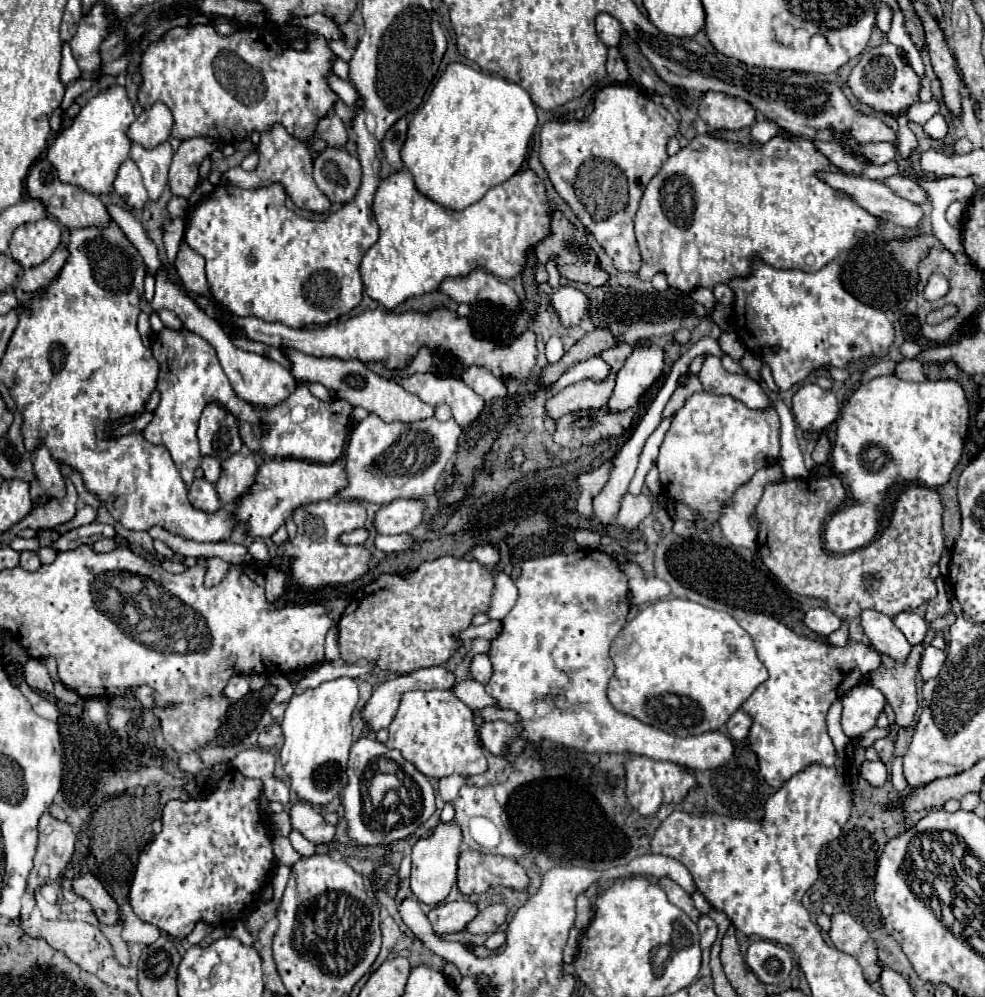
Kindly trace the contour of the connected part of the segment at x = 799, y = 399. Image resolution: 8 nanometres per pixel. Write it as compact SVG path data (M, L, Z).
M804 384L792 398L792 414L804 432L824 432L838 418L838 400L832 390Z

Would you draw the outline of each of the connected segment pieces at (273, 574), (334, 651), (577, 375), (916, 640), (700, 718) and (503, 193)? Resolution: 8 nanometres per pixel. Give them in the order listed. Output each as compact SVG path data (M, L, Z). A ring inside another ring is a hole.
M268 568L266 570L266 598L268 602L276 602L278 596L284 592L288 584L288 576L278 570L278 568Z
M332 626L328 636L326 636L326 662L334 660L334 658L340 658L340 652L338 652L338 628Z
M598 356L584 360L576 366L572 366L568 372L564 372L552 386L550 386L550 396L558 394L560 390L564 390L566 386L584 380L584 378L592 378L592 380L604 380L608 376L608 366L604 366L604 362L600 362Z
M900 612L892 618L894 626L906 636L910 644L920 644L928 632L928 624L916 612Z
M671 586L668 600L658 600L654 604L644 606L638 612L638 616L630 620L612 642L610 654L616 672L608 684L610 704L616 710L638 718L644 724L656 726L658 730L676 736L704 734L724 726L728 718L742 706L742 702L762 682L768 680L768 670L760 662L748 632L731 616L731 613L736 612L746 614L754 614L754 612L736 611L742 609L726 604L720 606L718 603L692 590L688 590L688 598L676 596Z
M406 170L390 174L380 182L372 206L380 226L380 238L364 254L360 264L360 276L366 286L366 294L386 310L392 310L408 298L434 292L446 276L468 274L474 268L484 268L502 280L514 278L526 264L526 250L546 238L550 230L546 202L548 196L544 194L544 186L530 170L516 172L510 180L490 188L482 200L464 210L450 210L422 196L414 186L412 174Z

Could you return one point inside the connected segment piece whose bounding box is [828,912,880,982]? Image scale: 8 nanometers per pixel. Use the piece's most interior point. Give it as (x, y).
(848, 936)

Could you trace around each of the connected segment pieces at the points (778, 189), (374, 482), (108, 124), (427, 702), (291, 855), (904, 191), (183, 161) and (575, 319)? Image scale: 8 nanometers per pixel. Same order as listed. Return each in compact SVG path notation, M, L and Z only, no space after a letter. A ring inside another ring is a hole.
M708 134L696 136L694 140L690 140L690 144L686 148L682 148L676 156L670 156L668 162L660 168L660 172L650 180L650 184L644 190L640 208L636 212L636 220L634 220L634 228L636 228L636 238L638 238L638 246L642 252L642 268L638 272L638 276L642 280L652 280L654 274L662 272L668 278L668 284L672 288L678 288L682 292L690 292L698 286L704 288L712 288L716 284L726 284L728 278L732 276L744 276L750 270L750 260L752 256L760 256L766 264L770 264L772 268L782 268L782 270L808 270L808 272L818 272L822 266L826 266L828 262L832 262L840 252L848 250L850 246L854 246L856 242L856 232L874 232L878 228L878 220L874 216L870 216L866 210L862 210L860 206L856 206L856 202L852 202L846 194L832 190L828 184L820 182L816 178L816 172L820 170L838 170L834 168L820 152L814 150L812 140L804 140L804 138L794 138L794 140L784 140L784 138L772 138L768 144L760 144L760 142L752 142L748 146L742 144L734 144L734 142L726 142L726 140L716 140L716 138L708 138Z
M368 414L350 434L346 448L348 462L348 490L340 492L340 498L366 500L372 504L390 504L394 500L422 500L428 506L436 506L438 482L450 466L458 446L462 428L454 418L440 422L428 418L424 422L400 424L384 422L376 414Z
M110 86L106 92L90 98L80 108L72 124L50 142L46 158L54 164L62 182L76 184L96 196L108 194L112 190L112 182L120 162L128 158L128 150L132 144L128 138L128 128L134 120L134 106L130 104L126 88Z
M410 690L404 692L400 698L398 712L388 728L388 748L400 750L402 756L416 766L418 772L422 772L428 778L446 778L450 774L458 776L474 776L474 774L484 774L488 770L484 750L480 746L478 734L476 734L476 722L474 722L474 712L460 702L450 690Z
M280 836L274 838L274 856L276 856L276 862L284 866L292 866L294 862L300 860L300 854L290 846L286 838L280 838Z
M890 176L890 178L884 178L882 184L886 184L888 188L892 188L898 196L902 196L906 200L910 200L910 194L914 194L914 200L912 202L916 202L916 204L924 200L924 190L918 184L914 184L912 180L908 180L908 178Z
M210 136L204 138L188 138L182 140L180 148L174 154L172 166L170 166L170 190L174 196L190 198L192 192L196 190L196 182L200 178L198 168L200 162L216 150L218 142Z
M548 286L548 294L554 302L554 308L562 320L562 326L574 326L588 314L588 298L570 286L560 286L558 290L552 290Z

